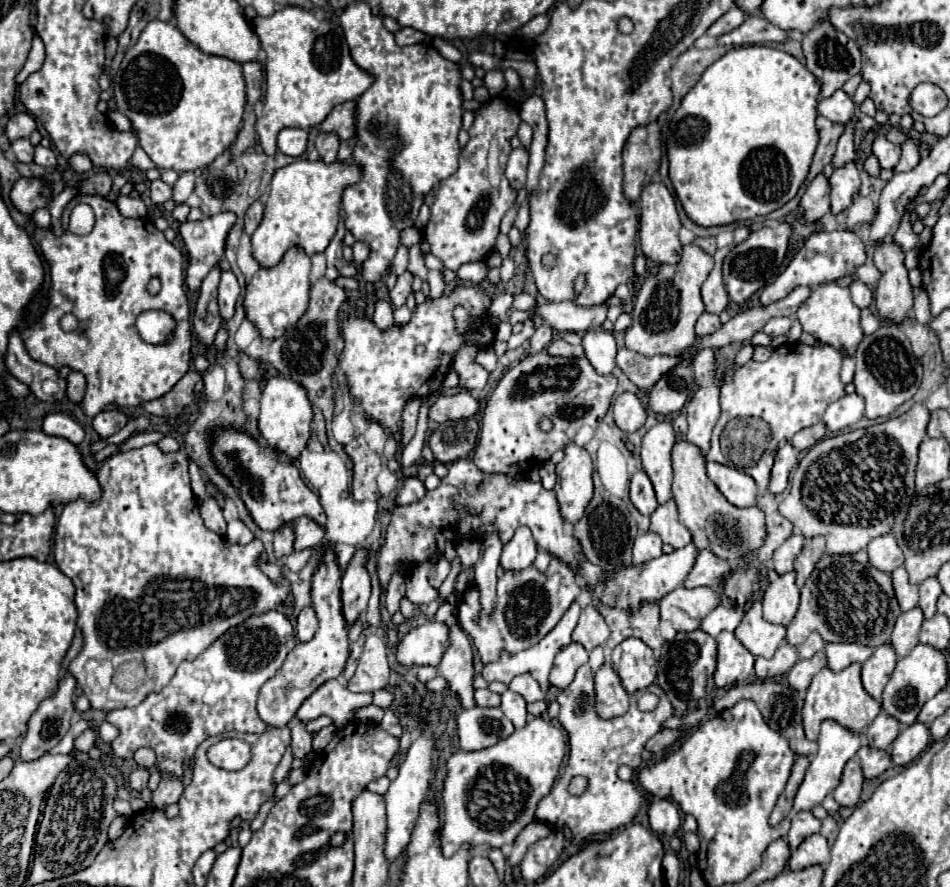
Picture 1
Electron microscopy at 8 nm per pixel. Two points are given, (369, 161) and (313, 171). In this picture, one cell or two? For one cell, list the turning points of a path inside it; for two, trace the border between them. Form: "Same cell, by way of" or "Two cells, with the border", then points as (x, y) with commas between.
Two cells, with the border (342, 216), (343, 192), (349, 186), (354, 186), (359, 182), (362, 176), (361, 166), (352, 161)

